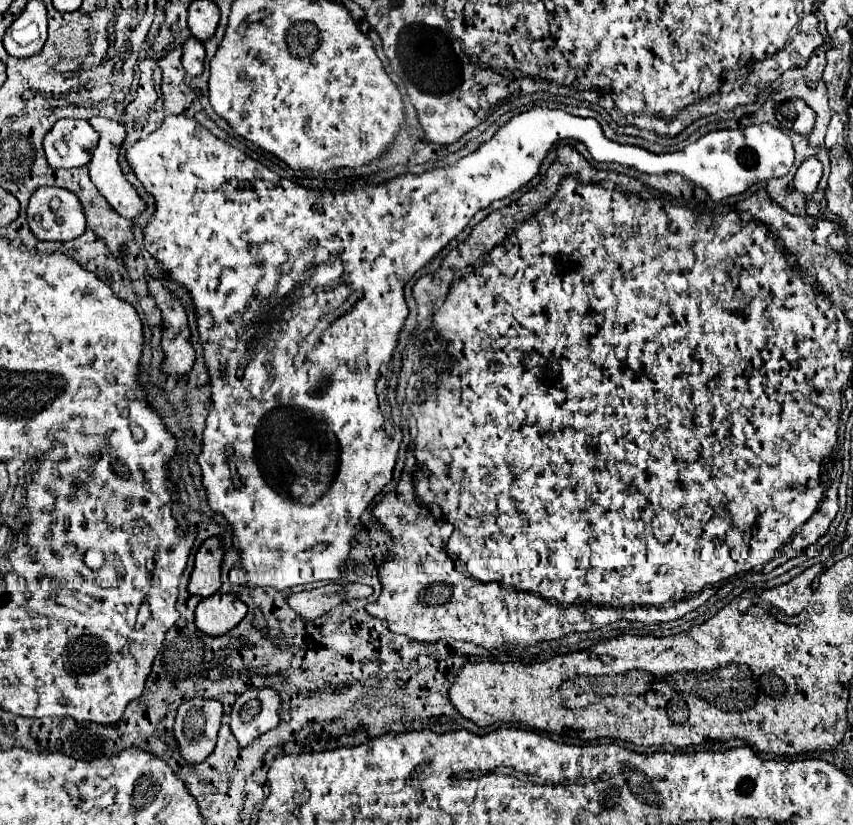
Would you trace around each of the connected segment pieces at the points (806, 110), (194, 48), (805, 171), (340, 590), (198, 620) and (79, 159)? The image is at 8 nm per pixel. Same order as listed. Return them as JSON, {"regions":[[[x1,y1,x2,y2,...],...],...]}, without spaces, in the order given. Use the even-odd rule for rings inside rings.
{"regions":[[[787,99,775,107,777,121,783,129,789,129,799,135,809,135,815,125,815,111,801,99]],[[189,37,189,39,183,43,183,67,185,67,185,71,187,71,191,77,201,75,201,73,203,73,203,61,205,61,203,43,201,43,199,39]],[[809,157,801,163,801,167,795,173,793,179,793,187,803,193,803,195,811,195,817,189,817,183,821,179,823,171,821,171,821,163,815,157]],[[333,583,317,589,307,589,301,593,295,593,289,597,291,609,301,615,301,619,317,619,335,605,349,601,349,599,359,599,359,597,369,597,373,593,371,587,365,585,355,585,355,583]],[[215,593,203,599,195,609,195,627,211,637,229,633,245,617,247,605,235,595]],[[61,119,51,127,51,131,45,135,45,141,43,141,47,163,53,169,83,167,91,161,97,141,99,141,99,133,93,131,89,121],[57,139,65,139,69,143,69,153,65,157,59,157,59,153,53,147,53,141,57,141]]]}

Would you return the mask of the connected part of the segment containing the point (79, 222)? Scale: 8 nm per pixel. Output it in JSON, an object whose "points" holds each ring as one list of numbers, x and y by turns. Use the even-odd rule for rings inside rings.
{"points":[[41,187,31,195,27,207,27,223,39,241,71,241,83,235,87,229,79,199,61,187]]}

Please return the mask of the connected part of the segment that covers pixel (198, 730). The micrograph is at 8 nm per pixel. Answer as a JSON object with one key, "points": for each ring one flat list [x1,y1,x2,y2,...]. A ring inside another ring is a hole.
{"points":[[189,699,179,707,173,733,179,743,179,755,189,765,203,763,213,753,215,741,217,741,217,731,221,725,221,717,223,717,223,705,215,699]]}

